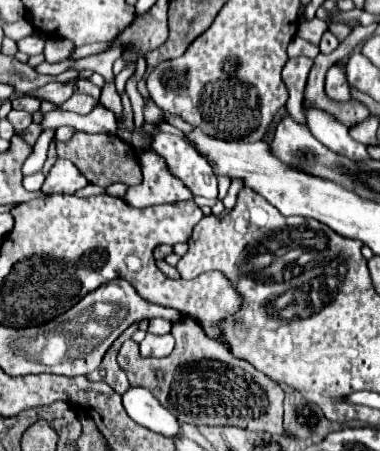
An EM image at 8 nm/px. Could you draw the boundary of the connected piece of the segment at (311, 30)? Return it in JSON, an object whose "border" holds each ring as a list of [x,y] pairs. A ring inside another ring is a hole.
{"border":[[[313,18],[313,20],[307,20],[307,22],[301,22],[298,26],[297,34],[313,44],[319,44],[323,32],[327,30],[327,24],[319,18]]]}

